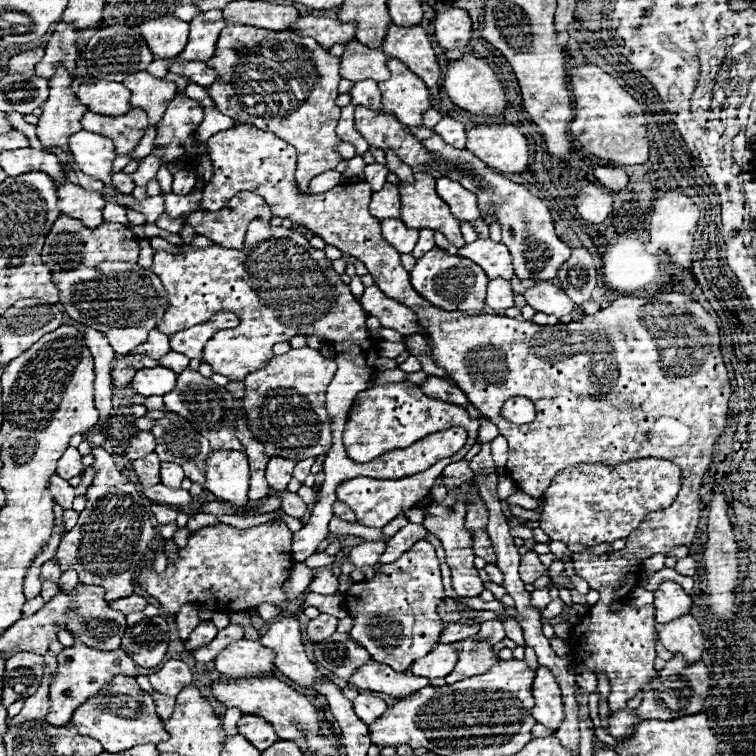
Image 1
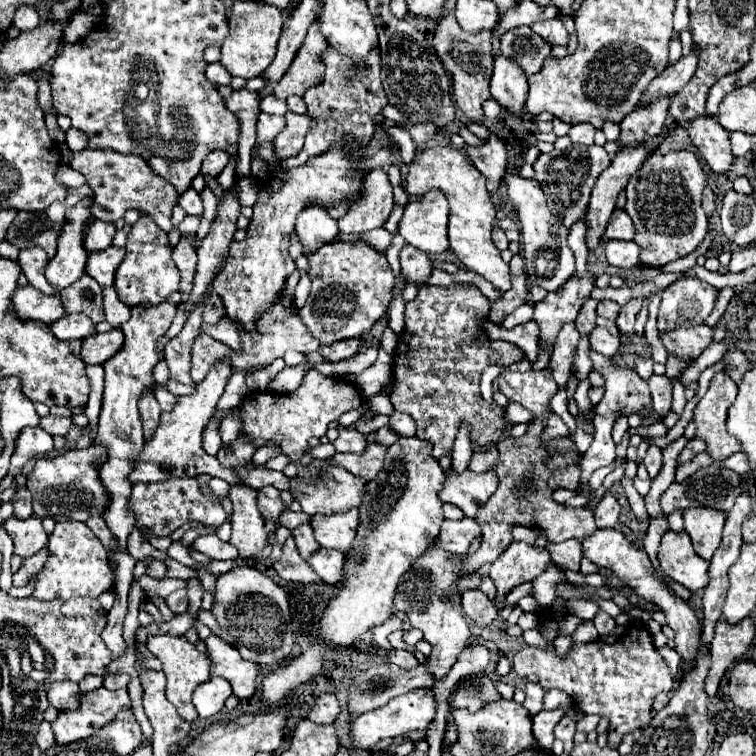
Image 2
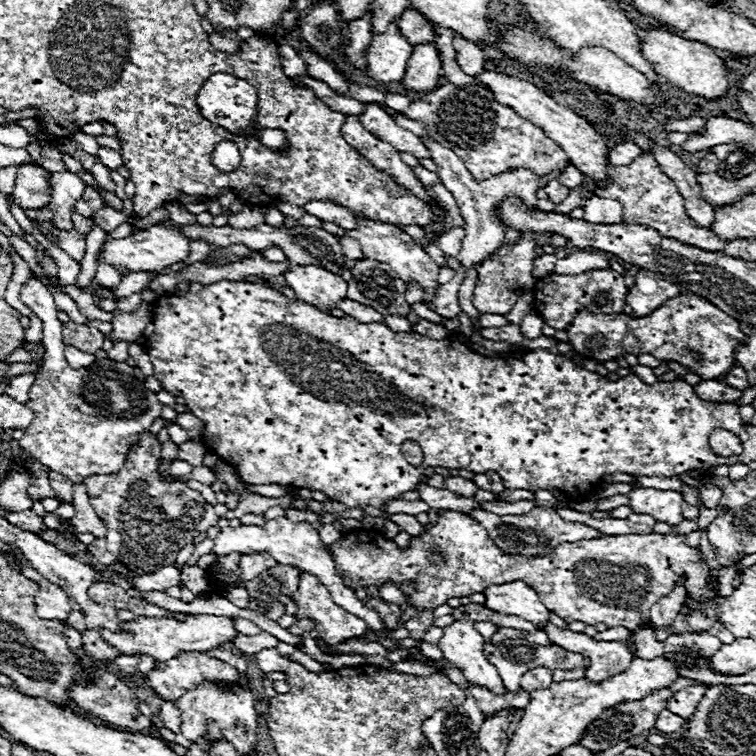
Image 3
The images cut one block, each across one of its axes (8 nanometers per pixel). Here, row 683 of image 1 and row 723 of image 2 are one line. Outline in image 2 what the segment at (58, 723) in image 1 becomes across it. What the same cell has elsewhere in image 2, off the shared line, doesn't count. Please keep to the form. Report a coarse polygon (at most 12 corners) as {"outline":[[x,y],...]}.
{"outline":[[128,688],[82,694],[52,722],[58,744],[92,738],[130,708]]}

